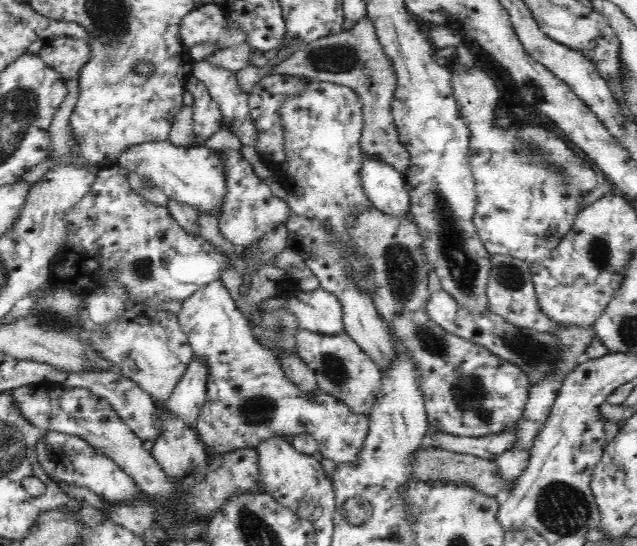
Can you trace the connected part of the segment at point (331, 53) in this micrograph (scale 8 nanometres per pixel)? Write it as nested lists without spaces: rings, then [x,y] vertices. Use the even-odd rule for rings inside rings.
[[[361,18],[353,30],[343,30],[339,34],[323,37],[316,42],[297,49],[283,62],[279,62],[273,73],[306,77],[312,81],[325,81],[352,88],[362,99],[364,125],[360,148],[362,153],[375,157],[405,175],[410,166],[410,154],[398,139],[397,127],[392,115],[392,100],[396,89],[397,75],[393,62],[386,57],[379,43],[374,23],[369,18]]]

